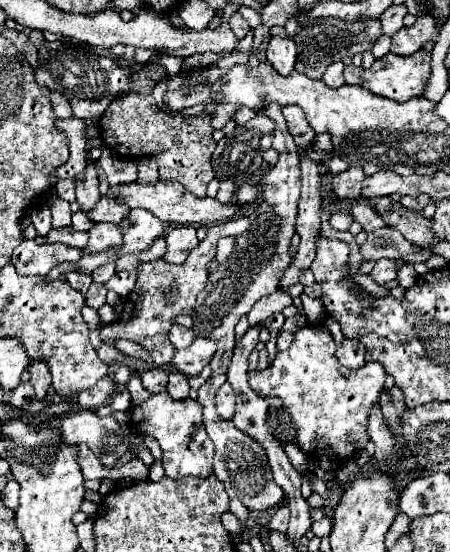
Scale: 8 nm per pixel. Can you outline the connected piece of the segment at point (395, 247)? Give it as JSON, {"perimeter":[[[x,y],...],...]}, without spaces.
{"perimeter":[[[380,228],[372,234],[368,234],[366,242],[360,246],[362,262],[378,262],[380,258],[402,258],[410,264],[414,264],[414,254],[420,248],[412,246],[404,240],[404,236],[394,228]]]}

